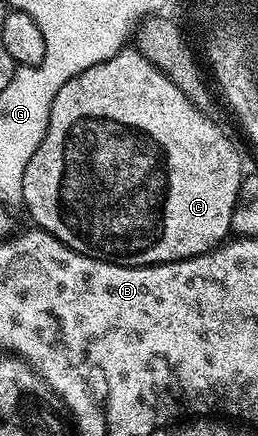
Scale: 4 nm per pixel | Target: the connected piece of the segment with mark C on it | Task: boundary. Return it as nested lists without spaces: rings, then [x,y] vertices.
[[[125,47],[121,49],[118,55],[114,55],[110,59],[106,59],[97,65],[86,67],[86,71],[82,71],[78,75],[74,75],[74,79],[70,79],[66,83],[66,87],[62,87],[62,91],[58,91],[58,95],[54,95],[54,103],[50,107],[50,123],[46,127],[46,135],[42,139],[42,143],[38,143],[38,151],[34,151],[34,156],[30,158],[30,163],[26,163],[26,175],[22,175],[22,205],[28,208],[28,213],[33,217],[35,224],[39,228],[44,229],[50,235],[54,235],[66,247],[70,247],[74,251],[78,251],[87,257],[97,257],[103,261],[112,261],[115,265],[161,265],[167,261],[184,261],[188,257],[197,257],[203,253],[210,252],[217,245],[221,244],[232,233],[232,216],[234,215],[234,203],[238,199],[238,191],[242,180],[242,172],[240,173],[240,153],[232,146],[232,141],[226,134],[222,133],[214,122],[210,121],[202,112],[199,106],[193,104],[178,88],[171,79],[162,71],[158,71],[158,67],[154,67],[154,63],[150,63],[140,50],[135,47]]]

